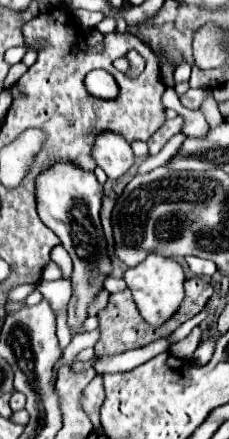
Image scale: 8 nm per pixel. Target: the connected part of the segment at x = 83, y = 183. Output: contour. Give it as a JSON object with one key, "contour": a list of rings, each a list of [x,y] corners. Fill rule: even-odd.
{"contour":[[[54,165],[52,169],[46,169],[40,177],[36,177],[36,199],[40,219],[58,235],[62,247],[74,261],[70,281],[76,297],[78,321],[84,321],[88,317],[88,305],[104,289],[104,279],[112,271],[112,261],[106,251],[108,243],[100,225],[102,197],[104,189],[98,183],[96,175],[92,171],[76,169],[74,165]]]}

